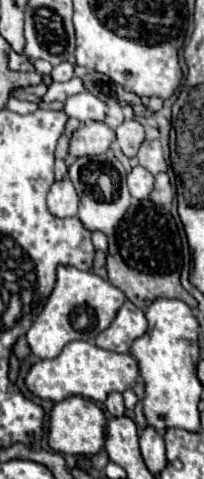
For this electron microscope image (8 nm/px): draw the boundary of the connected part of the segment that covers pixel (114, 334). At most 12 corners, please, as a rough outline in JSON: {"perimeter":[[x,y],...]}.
{"perimeter":[[130,300],[110,328],[96,336],[96,346],[130,352],[146,332],[144,310]]}

